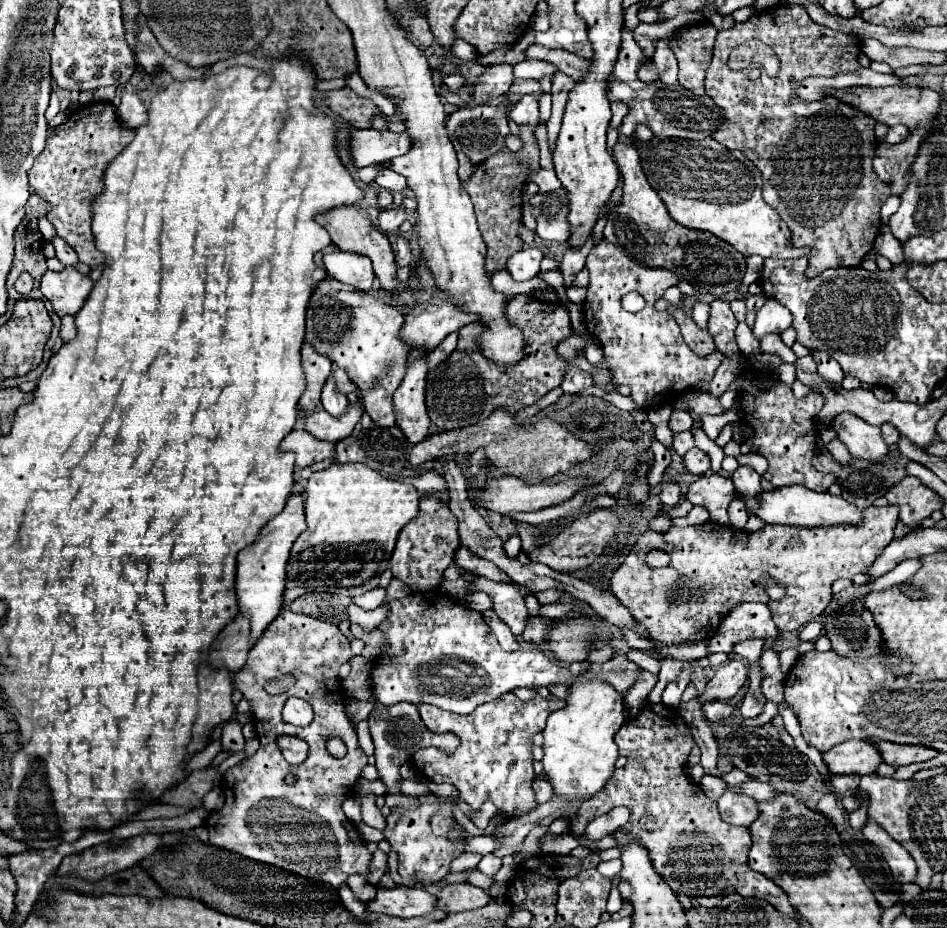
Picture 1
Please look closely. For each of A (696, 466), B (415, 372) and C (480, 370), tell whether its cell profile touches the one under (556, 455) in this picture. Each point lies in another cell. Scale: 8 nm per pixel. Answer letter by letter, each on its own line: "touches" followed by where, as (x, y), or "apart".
A: apart
B: touches (423, 438)
C: touches (475, 422)

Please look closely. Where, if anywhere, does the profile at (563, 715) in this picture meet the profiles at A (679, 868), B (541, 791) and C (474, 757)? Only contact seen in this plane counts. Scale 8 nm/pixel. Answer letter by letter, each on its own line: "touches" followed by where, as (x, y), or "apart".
A: touches (614, 739)
B: touches (552, 787)
C: touches (551, 712)

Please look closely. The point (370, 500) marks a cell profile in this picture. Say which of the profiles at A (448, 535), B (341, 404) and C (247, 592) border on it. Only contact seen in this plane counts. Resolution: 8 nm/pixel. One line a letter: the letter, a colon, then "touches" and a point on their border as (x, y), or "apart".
A: touches (400, 531)
B: apart
C: touches (290, 549)

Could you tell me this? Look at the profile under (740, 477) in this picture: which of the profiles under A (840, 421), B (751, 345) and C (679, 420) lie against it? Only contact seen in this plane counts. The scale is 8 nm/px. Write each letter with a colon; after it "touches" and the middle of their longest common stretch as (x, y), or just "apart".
A: apart
B: apart
C: apart

